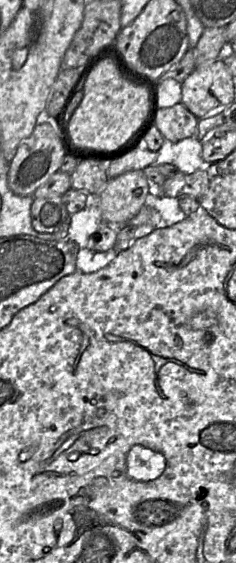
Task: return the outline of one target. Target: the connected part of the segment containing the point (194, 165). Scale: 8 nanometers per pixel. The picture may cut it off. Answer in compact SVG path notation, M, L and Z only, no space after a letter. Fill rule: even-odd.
M192 136L179 142L164 139L162 147L157 151L158 157L155 164L173 164L185 175L192 174L201 169L205 164L202 159L203 142Z

